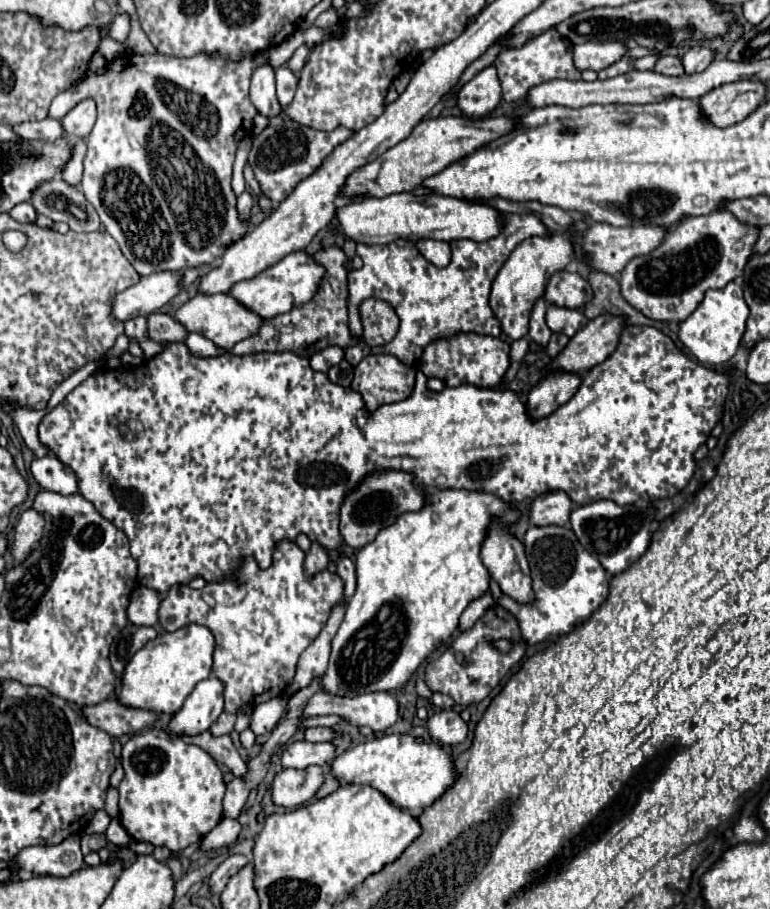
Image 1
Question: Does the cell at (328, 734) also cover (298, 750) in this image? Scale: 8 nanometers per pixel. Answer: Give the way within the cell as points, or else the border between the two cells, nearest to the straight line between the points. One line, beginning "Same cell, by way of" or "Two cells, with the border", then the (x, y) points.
Two cells, with the border (304, 740), (311, 743), (322, 743), (323, 741), (334, 740)

